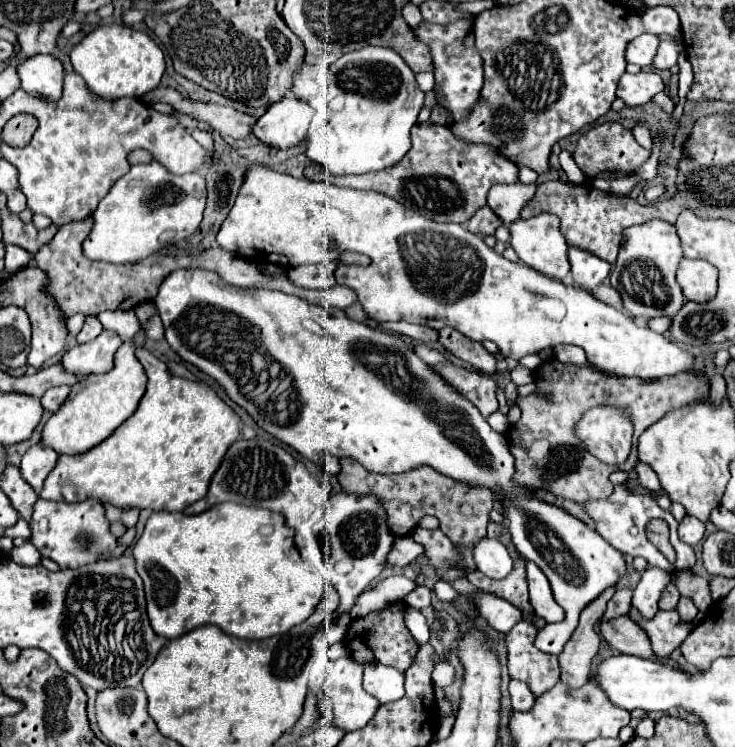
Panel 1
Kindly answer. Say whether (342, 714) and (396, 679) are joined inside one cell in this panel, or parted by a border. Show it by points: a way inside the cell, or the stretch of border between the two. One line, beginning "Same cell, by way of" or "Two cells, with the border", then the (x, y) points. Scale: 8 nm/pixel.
Two cells, with the border (365, 664), (362, 675), (362, 687), (365, 689), (365, 692), (374, 696), (380, 704)

